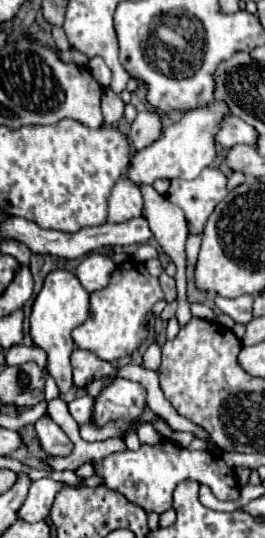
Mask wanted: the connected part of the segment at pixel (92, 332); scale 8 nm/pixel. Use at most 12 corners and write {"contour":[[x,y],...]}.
{"contour":[[126,260],[90,294],[78,348],[114,362],[146,340],[158,278]]}

